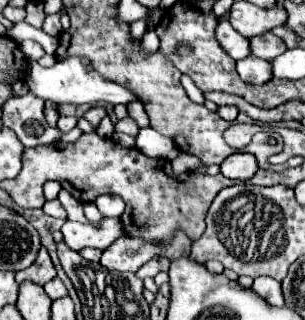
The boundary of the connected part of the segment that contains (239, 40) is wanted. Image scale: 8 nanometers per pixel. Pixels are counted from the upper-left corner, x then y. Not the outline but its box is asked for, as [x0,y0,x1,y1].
[216,18,250,60]

